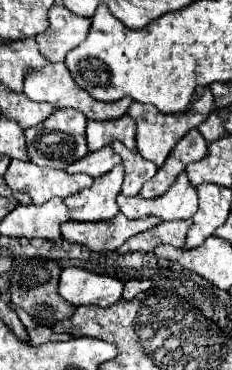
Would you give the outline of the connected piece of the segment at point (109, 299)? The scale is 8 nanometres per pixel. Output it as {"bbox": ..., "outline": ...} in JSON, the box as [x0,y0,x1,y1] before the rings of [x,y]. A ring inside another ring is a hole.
{"bbox":[58,266,124,308],"outline":[[[68,266],[62,270],[58,292],[72,306],[94,304],[106,308],[122,298],[122,288],[124,284],[118,278],[94,274],[78,266]]]}

